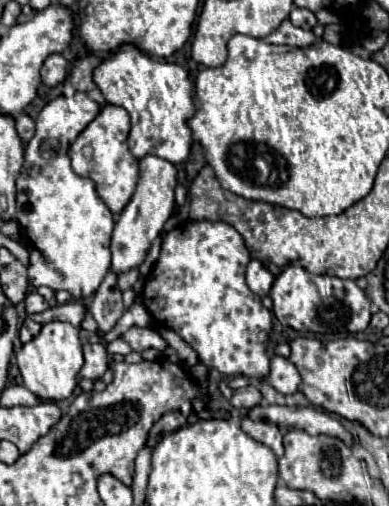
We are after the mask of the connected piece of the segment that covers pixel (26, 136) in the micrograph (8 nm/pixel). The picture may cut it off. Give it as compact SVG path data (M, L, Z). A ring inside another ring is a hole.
M18 114L16 116L16 130L18 130L18 136L20 136L22 144L26 146L30 142L30 138L34 136L34 120L26 114Z

